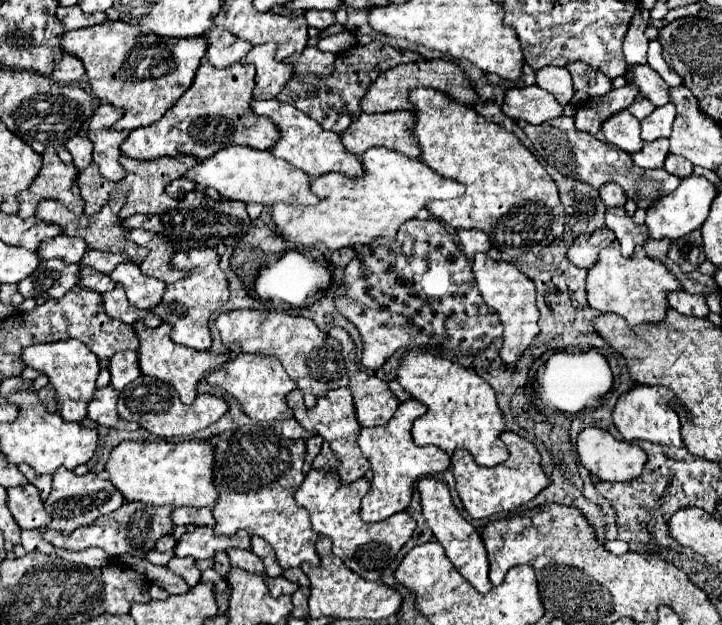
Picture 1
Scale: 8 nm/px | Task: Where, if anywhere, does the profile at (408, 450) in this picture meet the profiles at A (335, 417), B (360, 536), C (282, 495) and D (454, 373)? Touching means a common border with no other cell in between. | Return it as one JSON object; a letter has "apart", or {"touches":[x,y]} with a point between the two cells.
{"A":{"touches":[361,450]},"B":{"touches":[374,521]},"C":"apart","D":{"touches":[412,425]}}

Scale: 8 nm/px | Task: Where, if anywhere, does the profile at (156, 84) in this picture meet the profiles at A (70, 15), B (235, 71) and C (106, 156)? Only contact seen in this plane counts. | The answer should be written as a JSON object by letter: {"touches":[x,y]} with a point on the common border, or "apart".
{"A":{"touches":[86,27]},"B":{"touches":[175,102]},"C":{"touches":[119,118]}}

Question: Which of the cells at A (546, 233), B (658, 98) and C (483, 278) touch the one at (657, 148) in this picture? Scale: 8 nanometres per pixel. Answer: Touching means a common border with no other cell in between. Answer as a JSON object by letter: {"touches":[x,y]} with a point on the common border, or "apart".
{"A":"apart","B":"apart","C":"apart"}

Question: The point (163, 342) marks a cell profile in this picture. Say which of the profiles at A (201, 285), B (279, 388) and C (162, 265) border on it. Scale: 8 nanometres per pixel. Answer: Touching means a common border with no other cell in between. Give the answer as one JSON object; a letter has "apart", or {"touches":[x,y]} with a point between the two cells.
{"A":{"touches":[180,343]},"B":{"touches":[216,369]},"C":"apart"}

